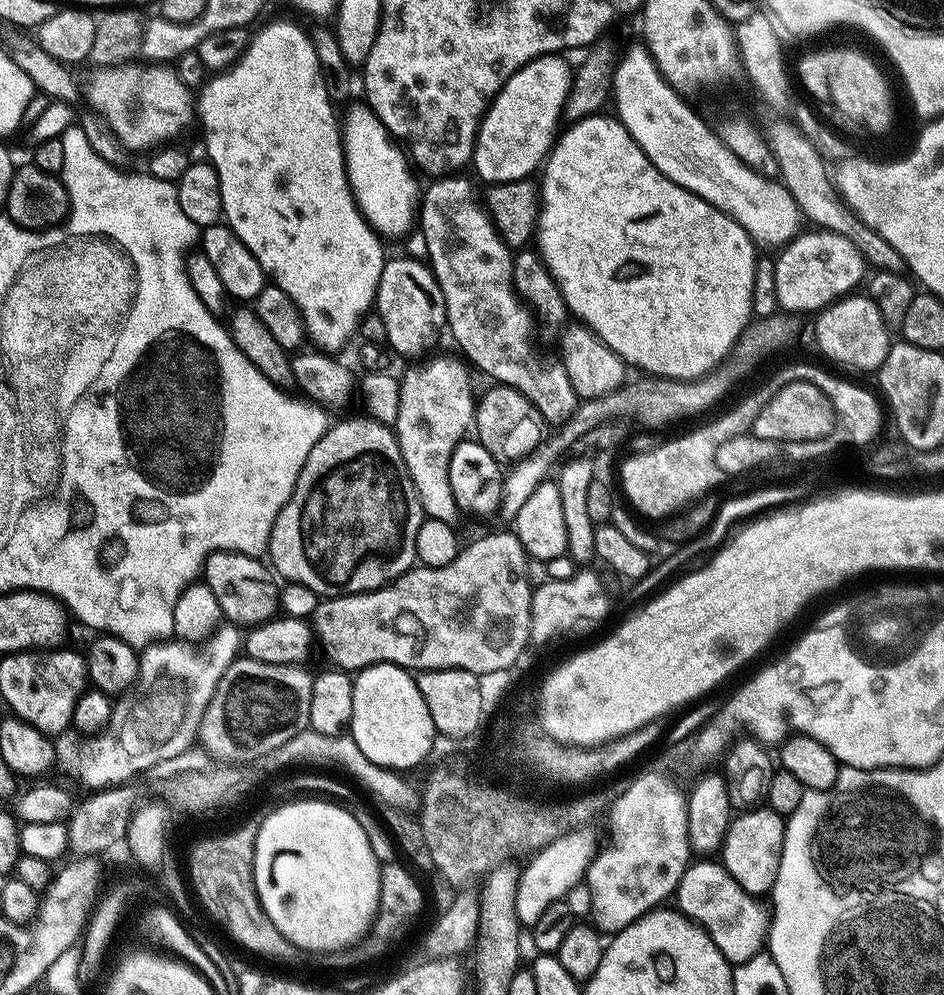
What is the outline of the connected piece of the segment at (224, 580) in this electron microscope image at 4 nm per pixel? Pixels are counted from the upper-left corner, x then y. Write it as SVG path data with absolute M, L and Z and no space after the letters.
M211 552L204 559L203 583L214 590L214 598L218 598L220 614L225 621L237 626L255 626L264 624L277 615L280 592L277 586L275 588L268 581L269 569L264 569L260 563L257 557L241 552Z

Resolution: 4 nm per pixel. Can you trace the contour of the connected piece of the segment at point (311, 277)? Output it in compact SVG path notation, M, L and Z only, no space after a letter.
M276 20L273 24L258 29L257 32L253 31L248 44L245 45L237 59L226 70L213 76L216 77L213 80L211 77L199 89L194 100L194 108L198 113L198 124L200 120L201 126L204 127L204 148L208 151L207 163L214 166L214 170L218 174L218 182L222 186L223 219L228 227L234 230L234 234L238 234L238 238L242 238L242 242L246 242L250 254L254 254L254 258L258 258L258 266L262 266L265 277L282 290L286 290L286 294L290 294L290 298L294 298L294 306L298 306L304 319L307 339L311 343L313 340L316 343L313 345L317 349L329 354L335 353L335 348L342 347L352 335L357 335L361 320L369 314L370 309L375 305L376 291L378 282L382 278L386 253L384 253L385 241L365 220L352 193L352 187L348 181L348 171L344 165L342 124L338 119L338 114L336 118L337 109L326 90L324 71L320 69L316 45L313 44L311 35L307 31L304 33L298 25L291 24L288 20Z

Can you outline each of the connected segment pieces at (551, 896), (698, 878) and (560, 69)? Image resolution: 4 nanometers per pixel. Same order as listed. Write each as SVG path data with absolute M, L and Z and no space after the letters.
M569 834L550 842L541 852L535 853L527 861L524 869L519 869L516 882L516 913L521 925L531 926L542 918L542 910L554 902L564 899L574 886L578 886L588 874L592 865L594 847L584 834Z
M706 858L701 860L704 861L691 863L683 872L674 893L675 907L707 933L729 964L741 964L756 956L765 943L770 923L767 911L755 897L738 886L723 863L708 862Z
M560 54L540 56L532 60L526 66L518 69L514 75L504 83L498 95L493 96L488 111L484 114L484 120L476 135L476 145L472 151L471 167L476 167L476 172L485 180L485 185L505 184L515 180L527 180L533 175L532 171L543 165L547 155L552 151L558 135L558 129L562 124L564 103L568 97L568 91L572 85L573 69L568 68Z

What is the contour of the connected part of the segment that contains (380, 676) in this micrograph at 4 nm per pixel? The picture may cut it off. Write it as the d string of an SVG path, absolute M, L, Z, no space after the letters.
M372 664L355 673L352 689L354 710L350 725L350 740L358 746L358 750L362 750L362 754L366 754L366 758L370 758L370 762L383 768L405 770L404 768L418 767L431 754L432 743L438 740L438 733L430 718L430 710L426 710L426 702L422 702L422 694L418 694L418 686L409 669L400 668L397 664Z

